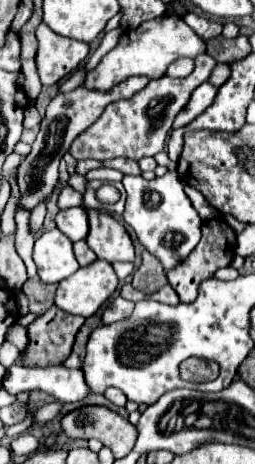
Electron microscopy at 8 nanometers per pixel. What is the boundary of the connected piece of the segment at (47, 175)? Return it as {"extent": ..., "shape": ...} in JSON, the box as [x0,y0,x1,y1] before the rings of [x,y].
{"extent":[16,76,150,210],"shape":[[[132,76],[130,80],[122,80],[122,84],[116,84],[110,92],[94,92],[94,90],[88,90],[88,88],[80,86],[76,90],[68,92],[68,94],[58,94],[48,104],[46,118],[40,124],[40,132],[38,132],[34,144],[32,144],[32,152],[20,162],[20,166],[16,170],[16,182],[18,182],[18,190],[20,190],[16,206],[24,208],[24,210],[34,210],[40,202],[48,202],[48,198],[52,196],[52,192],[58,184],[60,158],[70,148],[72,140],[78,134],[82,134],[88,126],[92,126],[110,102],[132,98],[148,82],[150,82],[150,78],[146,78],[146,76]]]}

